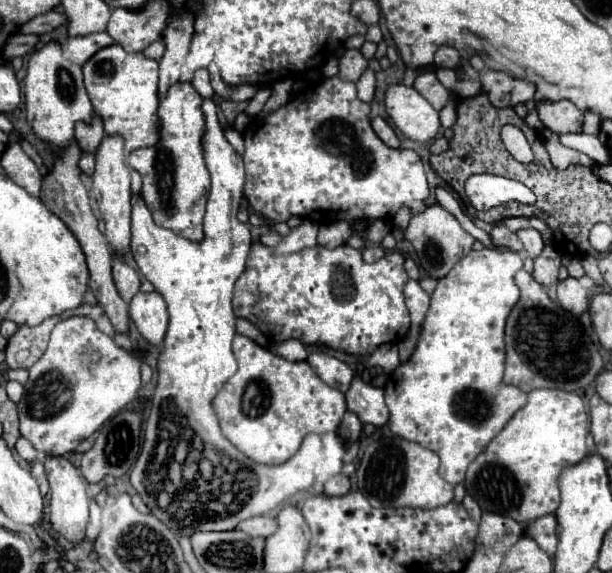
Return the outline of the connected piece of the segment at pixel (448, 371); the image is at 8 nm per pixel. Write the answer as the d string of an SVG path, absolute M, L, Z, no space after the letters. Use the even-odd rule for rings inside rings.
M483 248L481 252L469 252L461 258L453 270L437 282L435 292L431 294L431 304L419 334L419 342L409 362L401 364L393 376L389 376L387 390L387 408L391 412L389 430L409 442L433 450L441 458L441 476L449 484L459 484L465 478L467 466L485 450L485 446L503 430L509 418L525 406L527 394L517 388L503 384L505 368L505 342L503 328L505 320L519 300L519 288L513 282L517 270L523 268L523 258L517 252L495 252Z

